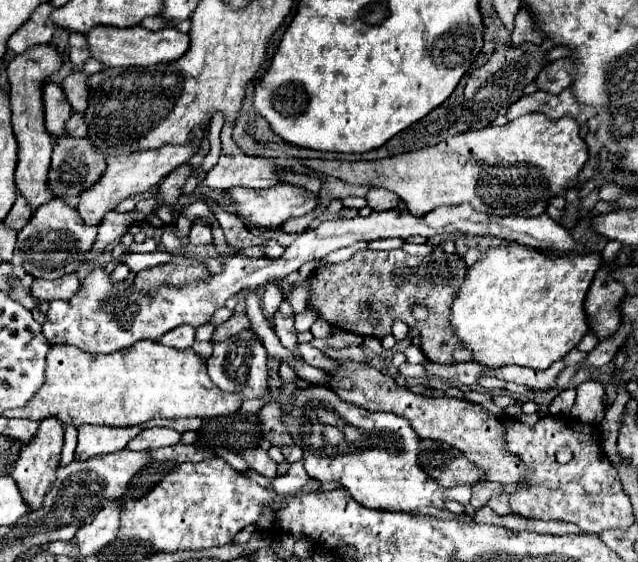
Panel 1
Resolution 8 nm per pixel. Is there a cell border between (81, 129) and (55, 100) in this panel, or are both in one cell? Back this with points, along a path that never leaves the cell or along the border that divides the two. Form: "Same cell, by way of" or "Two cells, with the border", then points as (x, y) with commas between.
Two cells, with the border (68, 135), (67, 122), (68, 119), (72, 117), (73, 113)

